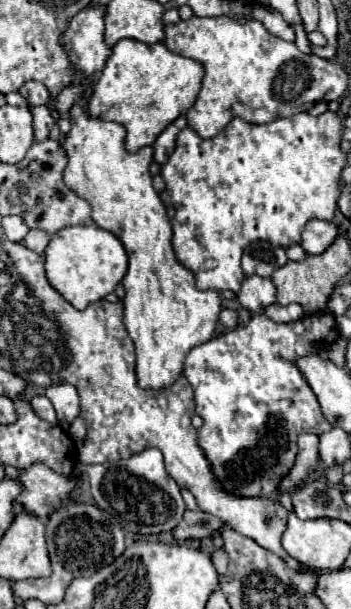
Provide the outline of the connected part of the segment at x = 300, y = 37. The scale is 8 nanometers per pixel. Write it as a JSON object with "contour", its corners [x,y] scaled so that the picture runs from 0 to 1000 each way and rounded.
{"contour":[[[860,39],[829,41],[840,51],[840,72],[858,82],[858,85],[869,85],[872,89],[886,87],[886,74],[875,66],[872,53],[863,46]]]}

